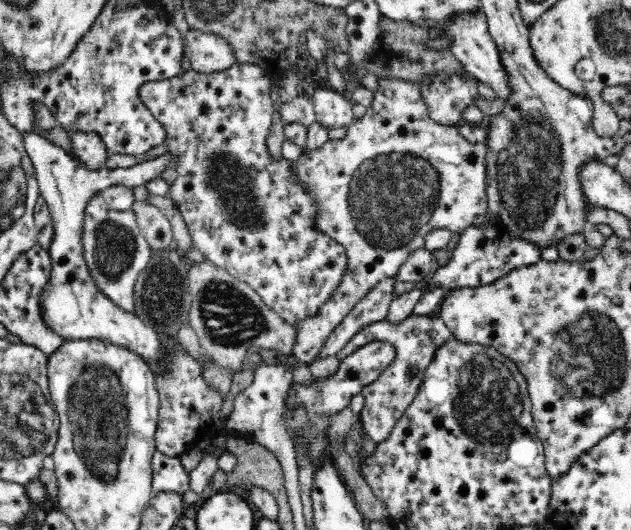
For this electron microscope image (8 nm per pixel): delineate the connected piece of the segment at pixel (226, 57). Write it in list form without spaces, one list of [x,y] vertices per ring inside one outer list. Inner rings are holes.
[[[189,28],[184,39],[187,59],[197,71],[221,71],[236,62],[225,38]]]

